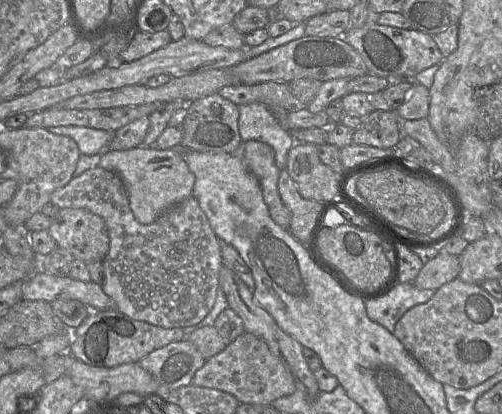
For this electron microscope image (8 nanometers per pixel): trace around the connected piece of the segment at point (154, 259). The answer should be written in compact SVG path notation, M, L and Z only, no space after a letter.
M97 166L54 191L50 203L59 209L85 209L104 220L109 235L109 250L102 261L104 283L101 288L112 300L115 309L132 319L163 328L196 325L211 311L219 289L219 271L223 266L220 240L193 196L163 212L153 223L141 224L134 217L126 188L119 176Z

